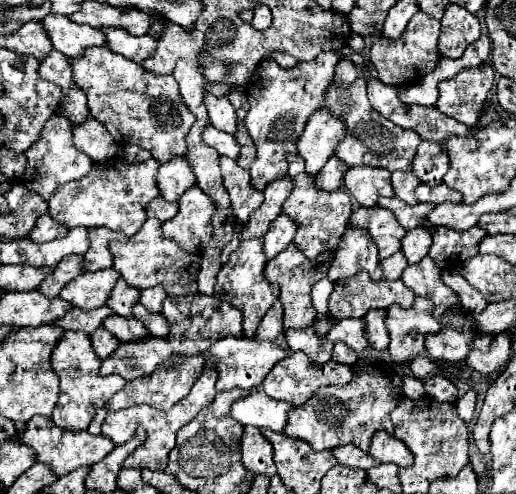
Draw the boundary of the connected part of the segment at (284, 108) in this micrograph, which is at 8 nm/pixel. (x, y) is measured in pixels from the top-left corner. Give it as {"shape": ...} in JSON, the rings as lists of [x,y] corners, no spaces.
{"shape":[[[328,51],[320,53],[318,59],[314,61],[308,63],[300,61],[292,69],[284,69],[272,59],[266,59],[256,67],[248,87],[250,111],[246,115],[246,127],[258,151],[256,161],[250,167],[254,187],[264,189],[272,179],[278,179],[280,175],[286,173],[286,157],[288,153],[292,153],[290,149],[298,135],[304,131],[312,111],[322,107],[326,89],[334,77],[334,67],[338,61],[340,53]]]}

